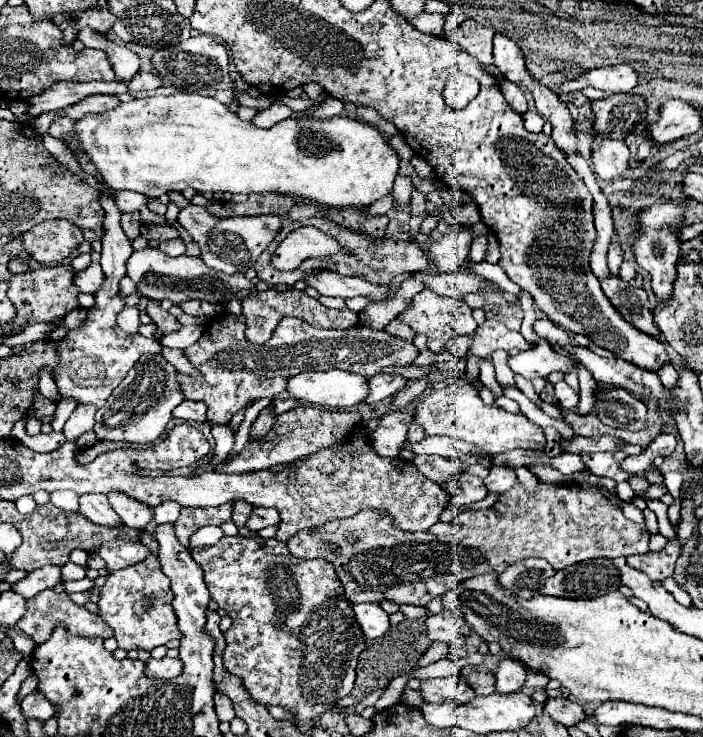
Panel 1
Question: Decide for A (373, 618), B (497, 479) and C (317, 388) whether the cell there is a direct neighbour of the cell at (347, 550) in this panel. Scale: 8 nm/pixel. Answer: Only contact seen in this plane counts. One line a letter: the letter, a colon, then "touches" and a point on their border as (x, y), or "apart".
A: touches (367, 601)
B: touches (508, 489)
C: apart

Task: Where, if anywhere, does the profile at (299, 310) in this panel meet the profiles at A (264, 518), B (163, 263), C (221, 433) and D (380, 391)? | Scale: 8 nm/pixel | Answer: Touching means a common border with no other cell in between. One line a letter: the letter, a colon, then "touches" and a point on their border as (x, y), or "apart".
A: apart
B: touches (249, 296)
C: apart
D: apart

